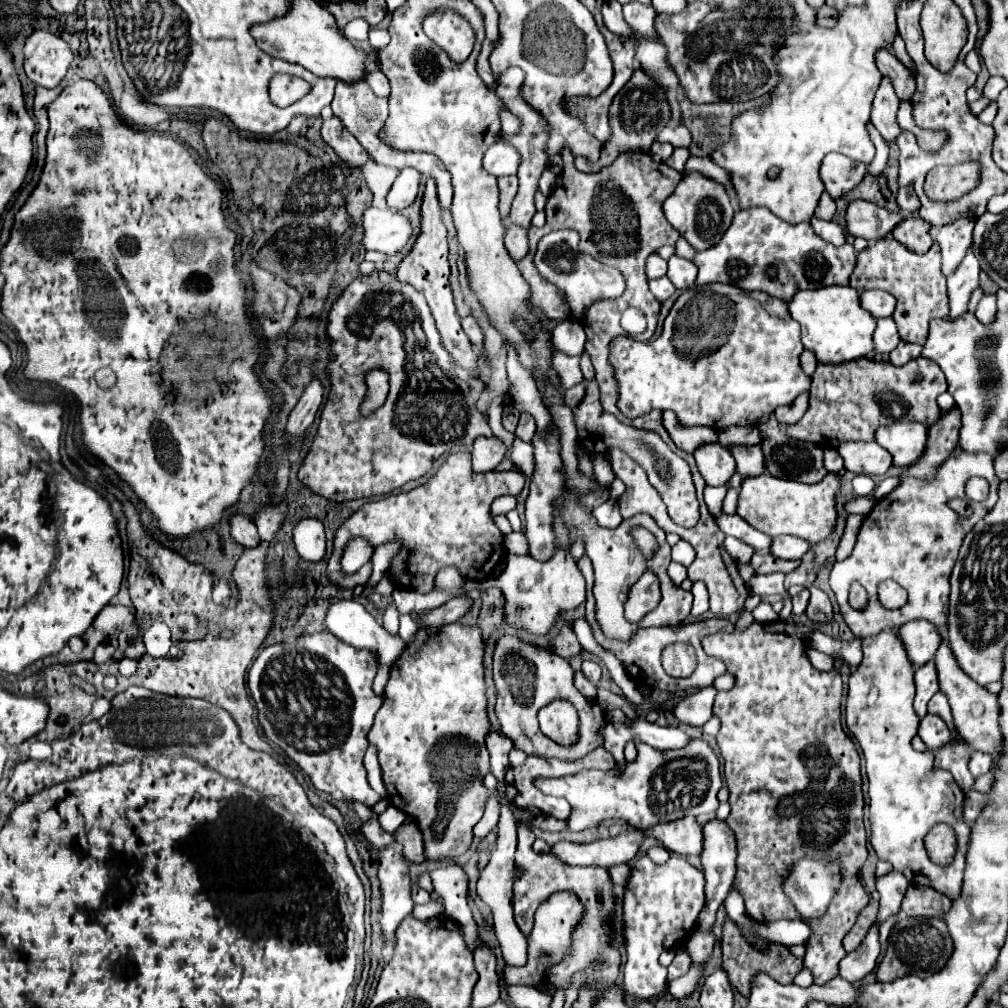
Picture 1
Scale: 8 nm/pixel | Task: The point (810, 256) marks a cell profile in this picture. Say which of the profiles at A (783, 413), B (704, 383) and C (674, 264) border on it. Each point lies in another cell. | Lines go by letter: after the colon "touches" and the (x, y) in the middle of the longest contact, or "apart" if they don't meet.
A: apart
B: touches (726, 283)
C: touches (697, 271)

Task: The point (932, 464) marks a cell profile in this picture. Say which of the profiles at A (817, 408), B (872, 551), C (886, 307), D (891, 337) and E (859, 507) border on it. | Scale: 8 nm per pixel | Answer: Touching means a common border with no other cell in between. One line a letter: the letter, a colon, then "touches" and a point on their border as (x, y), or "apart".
A: touches (937, 420)
B: touches (935, 472)
C: apart
D: apart
E: apart

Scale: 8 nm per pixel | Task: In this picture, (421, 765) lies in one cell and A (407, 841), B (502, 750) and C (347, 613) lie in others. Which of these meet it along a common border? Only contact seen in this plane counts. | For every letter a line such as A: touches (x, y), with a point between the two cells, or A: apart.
A: touches (423, 840)
B: touches (487, 748)
C: touches (400, 655)

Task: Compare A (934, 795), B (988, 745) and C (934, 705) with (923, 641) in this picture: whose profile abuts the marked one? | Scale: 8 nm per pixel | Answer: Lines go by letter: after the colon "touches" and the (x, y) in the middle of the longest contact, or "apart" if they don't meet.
A: touches (904, 648)
B: touches (938, 648)
C: apart

